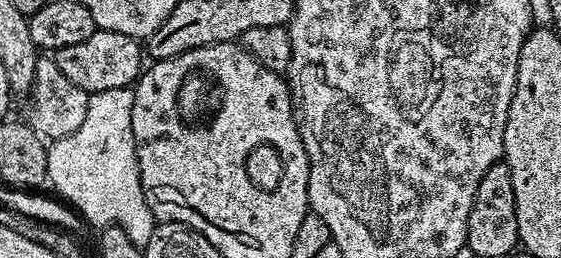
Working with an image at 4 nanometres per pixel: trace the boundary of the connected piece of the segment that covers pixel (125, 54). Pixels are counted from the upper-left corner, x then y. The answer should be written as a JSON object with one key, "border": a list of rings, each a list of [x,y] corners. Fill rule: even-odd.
{"border":[[[95,29],[88,40],[80,40],[80,44],[68,44],[68,48],[60,48],[52,54],[56,68],[76,84],[76,88],[84,88],[87,94],[108,92],[108,88],[133,87],[143,69],[144,50],[139,39],[129,38],[120,32]]]}

